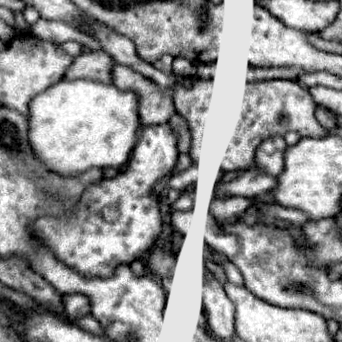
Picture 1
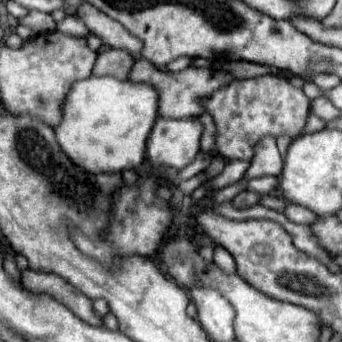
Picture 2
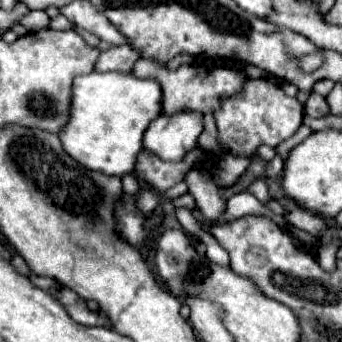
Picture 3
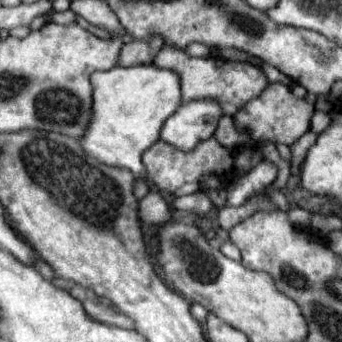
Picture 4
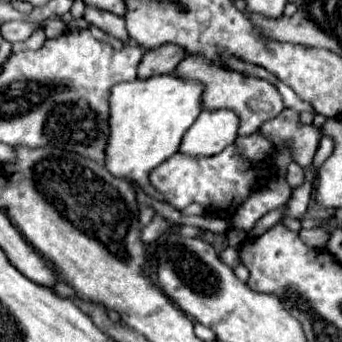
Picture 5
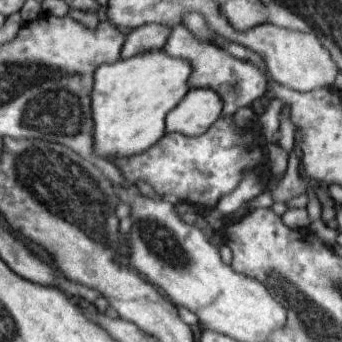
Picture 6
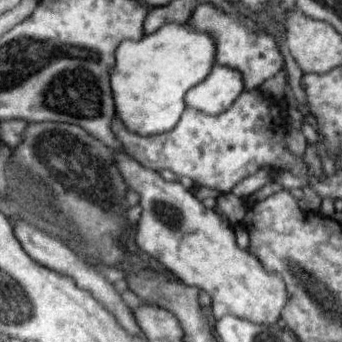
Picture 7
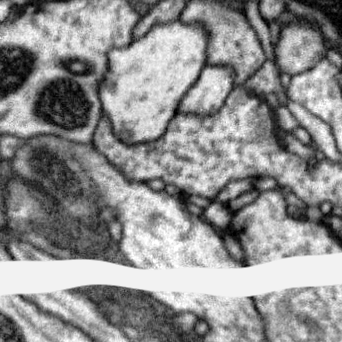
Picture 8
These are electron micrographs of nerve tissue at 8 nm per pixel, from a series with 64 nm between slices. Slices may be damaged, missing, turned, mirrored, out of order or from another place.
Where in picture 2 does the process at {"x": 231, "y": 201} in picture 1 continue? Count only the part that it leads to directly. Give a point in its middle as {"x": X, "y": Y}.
{"x": 247, "y": 199}

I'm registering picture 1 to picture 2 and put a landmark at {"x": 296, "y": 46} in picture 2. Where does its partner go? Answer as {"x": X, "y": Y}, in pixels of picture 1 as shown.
{"x": 304, "y": 50}

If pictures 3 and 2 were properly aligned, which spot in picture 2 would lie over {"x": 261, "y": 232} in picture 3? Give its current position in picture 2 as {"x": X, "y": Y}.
{"x": 268, "y": 230}

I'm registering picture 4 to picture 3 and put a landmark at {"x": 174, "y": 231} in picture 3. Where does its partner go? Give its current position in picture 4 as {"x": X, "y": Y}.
{"x": 185, "y": 229}

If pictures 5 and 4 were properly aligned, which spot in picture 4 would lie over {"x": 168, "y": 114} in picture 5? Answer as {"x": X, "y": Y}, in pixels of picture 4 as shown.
{"x": 157, "y": 97}

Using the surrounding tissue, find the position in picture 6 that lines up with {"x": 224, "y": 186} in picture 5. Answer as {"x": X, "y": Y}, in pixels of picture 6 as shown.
{"x": 204, "y": 169}

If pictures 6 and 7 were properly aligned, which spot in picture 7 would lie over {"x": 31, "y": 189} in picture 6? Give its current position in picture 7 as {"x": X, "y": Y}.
{"x": 45, "y": 169}

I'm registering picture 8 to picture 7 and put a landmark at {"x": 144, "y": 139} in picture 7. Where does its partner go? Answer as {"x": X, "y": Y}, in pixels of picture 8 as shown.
{"x": 129, "y": 151}

